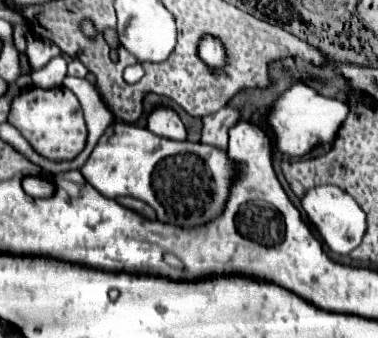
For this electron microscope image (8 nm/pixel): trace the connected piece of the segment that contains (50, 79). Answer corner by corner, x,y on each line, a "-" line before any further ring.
54,58
42,70
31,73
32,85
36,88
58,88
62,86
68,72
68,64
64,58

